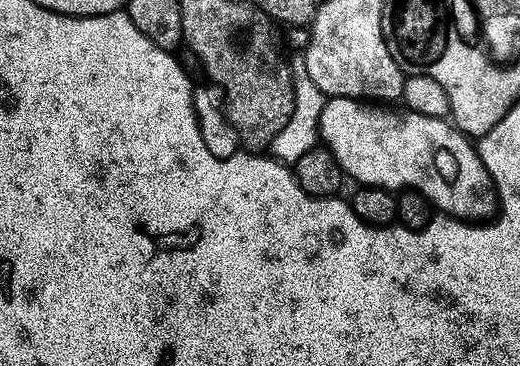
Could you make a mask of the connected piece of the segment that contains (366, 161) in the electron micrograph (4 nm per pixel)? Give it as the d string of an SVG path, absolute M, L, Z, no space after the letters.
M327 97L324 108L320 112L320 120L318 121L318 132L320 135L320 142L325 149L330 151L330 155L336 160L336 164L342 170L343 175L347 179L355 178L358 181L359 187L375 186L381 190L388 190L391 192L401 192L404 190L415 190L418 194L422 194L431 207L438 206L443 215L459 220L482 220L486 214L486 210L497 211L500 203L498 200L498 192L494 185L494 179L490 177L490 171L486 169L486 164L483 155L474 154L471 139L463 134L461 130L455 128L449 121L433 118L432 116L420 116L420 112L412 112L405 108L399 110L390 110L394 108L387 108L382 104L363 104L356 98L332 98Z

